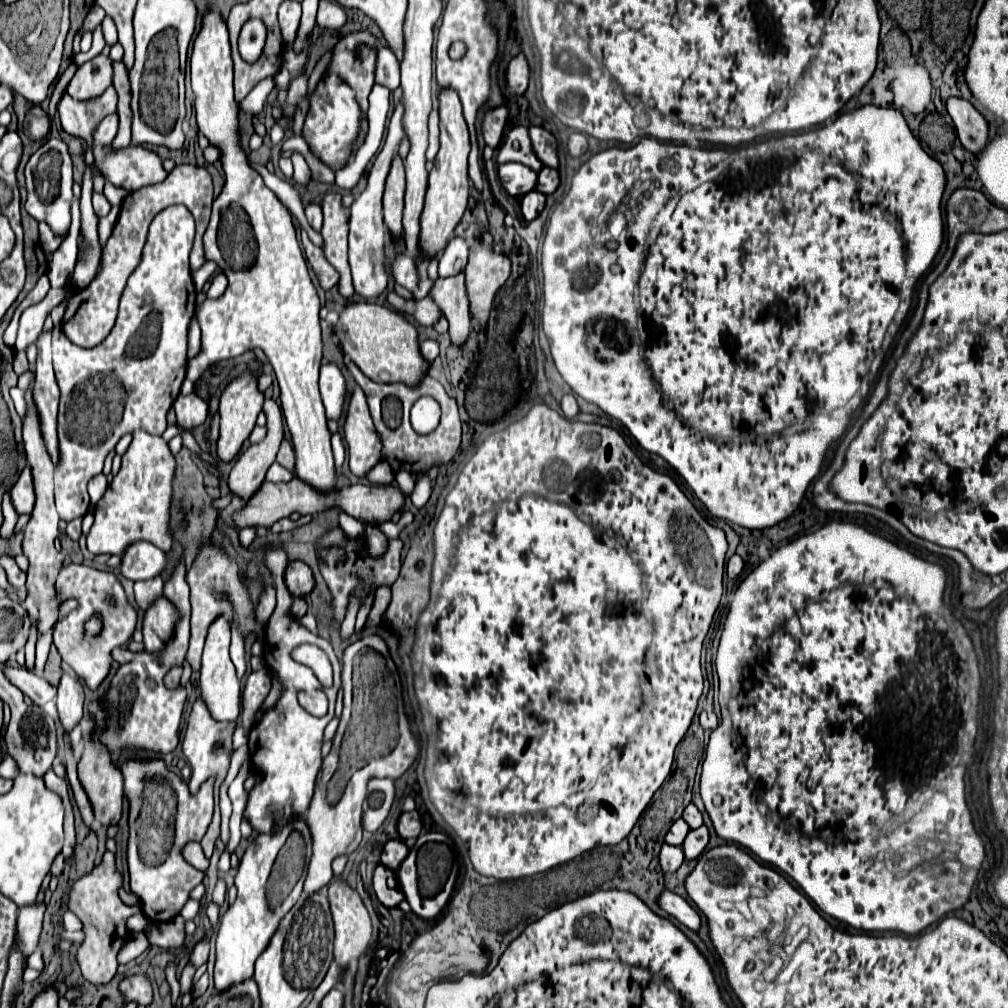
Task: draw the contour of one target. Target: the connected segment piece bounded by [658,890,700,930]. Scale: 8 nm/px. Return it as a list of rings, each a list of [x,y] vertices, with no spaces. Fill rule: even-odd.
[[[664,890],[658,896],[658,904],[666,914],[674,916],[686,928],[690,928],[690,930],[698,930],[700,928],[700,914],[684,898],[680,898],[678,894],[674,894],[670,890]]]

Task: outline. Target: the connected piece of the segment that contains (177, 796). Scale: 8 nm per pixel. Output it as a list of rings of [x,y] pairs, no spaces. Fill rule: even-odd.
[[[126,760],[122,762],[122,774],[124,778],[140,778],[140,780],[156,780],[156,784],[152,782],[150,786],[142,786],[134,790],[134,796],[130,796],[130,842],[128,842],[128,868],[130,868],[130,888],[136,896],[140,896],[142,900],[142,910],[144,914],[154,920],[154,922],[168,922],[170,918],[174,918],[184,902],[188,900],[190,890],[200,884],[204,880],[204,872],[192,868],[180,854],[182,846],[184,846],[184,834],[204,834],[210,820],[212,820],[212,810],[214,810],[214,798],[212,798],[212,784],[204,784],[200,788],[198,794],[190,796],[190,790],[186,786],[186,782],[182,782],[176,774],[168,772],[162,760],[152,760],[152,762],[140,762],[140,760]],[[166,784],[170,786],[170,792],[166,792],[166,800],[164,796],[160,796],[166,788]]]

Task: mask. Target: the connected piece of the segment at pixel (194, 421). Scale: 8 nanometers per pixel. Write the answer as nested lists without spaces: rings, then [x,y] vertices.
[[[194,392],[188,396],[180,394],[172,408],[176,410],[178,424],[184,428],[194,428],[194,426],[204,424],[206,416],[208,416],[208,404]]]

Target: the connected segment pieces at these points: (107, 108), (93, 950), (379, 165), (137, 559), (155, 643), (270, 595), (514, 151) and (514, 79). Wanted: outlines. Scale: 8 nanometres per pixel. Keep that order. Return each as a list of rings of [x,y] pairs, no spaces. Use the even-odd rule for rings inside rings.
[[[112,85],[92,102],[76,102],[68,94],[64,94],[58,104],[62,130],[90,144],[90,132],[94,132],[94,124],[98,124],[98,120],[102,120],[104,116],[116,112],[117,101],[118,96]]]
[[[106,852],[102,856],[102,862],[96,864],[92,868],[92,872],[84,874],[82,878],[78,878],[70,888],[68,908],[82,922],[74,914],[66,912],[62,916],[62,926],[64,926],[64,930],[80,930],[80,924],[82,924],[84,942],[76,950],[76,962],[80,966],[82,978],[88,980],[90,984],[108,984],[114,978],[114,974],[118,970],[116,956],[118,956],[120,948],[130,940],[126,920],[140,910],[138,906],[126,906],[120,900],[120,896],[118,896],[120,888],[122,888],[122,874],[116,870],[114,856],[110,852]]]
[[[402,104],[396,106],[390,124],[388,124],[388,134],[384,148],[374,160],[374,166],[368,174],[368,186],[366,190],[354,200],[350,206],[350,234],[348,234],[348,262],[352,268],[352,278],[354,278],[354,288],[356,294],[362,298],[376,298],[380,296],[386,286],[388,286],[388,272],[386,272],[386,260],[384,260],[384,220],[382,220],[382,192],[384,192],[384,182],[386,182],[386,172],[390,170],[390,160],[394,152],[398,150],[400,140],[406,134],[402,132]]]
[[[134,542],[124,550],[120,572],[128,580],[148,580],[158,576],[166,566],[166,554],[150,542]]]
[[[164,596],[156,598],[150,604],[142,620],[144,646],[148,652],[158,652],[160,648],[164,648],[170,632],[174,632],[174,620],[178,620],[174,606]]]
[[[266,588],[258,606],[256,606],[256,620],[260,624],[266,624],[266,620],[270,618],[270,614],[274,612],[274,606],[276,606],[276,596],[274,596],[274,588]]]
[[[514,126],[512,130],[508,130],[496,150],[496,162],[504,164],[504,162],[520,162],[528,168],[532,168],[534,172],[538,172],[542,168],[542,162],[534,156],[534,152],[530,152],[530,140],[526,136],[526,128],[524,126]]]
[[[518,54],[516,58],[510,60],[508,70],[506,70],[506,86],[514,92],[514,94],[524,94],[528,88],[528,78],[530,78],[530,68],[528,62],[522,54]]]

